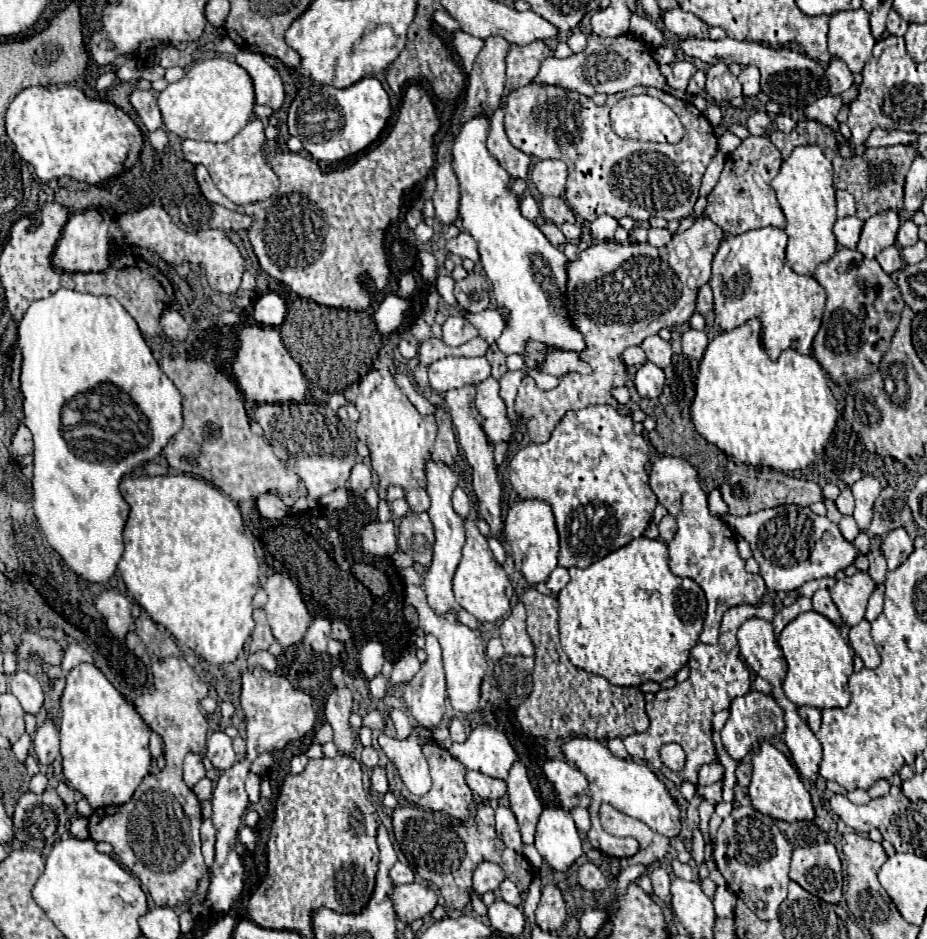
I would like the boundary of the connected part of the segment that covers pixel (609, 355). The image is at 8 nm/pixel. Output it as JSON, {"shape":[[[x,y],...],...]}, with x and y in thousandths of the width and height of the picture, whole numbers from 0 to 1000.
{"shape":[[[757,232],[751,234],[740,247],[729,247],[725,256],[716,264],[706,264],[699,258],[695,260],[665,260],[665,258],[649,258],[632,264],[626,271],[626,277],[613,281],[613,319],[615,319],[615,334],[619,341],[619,347],[632,358],[632,364],[636,366],[634,373],[626,377],[628,383],[632,383],[639,390],[636,400],[626,398],[611,398],[606,400],[606,407],[598,415],[580,415],[576,405],[572,400],[563,403],[563,409],[559,413],[557,424],[557,439],[565,445],[567,458],[574,471],[591,471],[600,452],[604,452],[606,443],[615,437],[626,437],[643,430],[660,430],[669,439],[680,441],[675,432],[669,432],[660,422],[660,411],[673,411],[677,407],[675,390],[669,381],[669,375],[677,368],[688,368],[697,358],[710,356],[712,349],[718,347],[734,347],[744,341],[744,337],[751,330],[751,313],[757,302],[766,298],[766,281],[768,275],[781,253],[781,247],[777,241],[768,239],[768,234]]]}

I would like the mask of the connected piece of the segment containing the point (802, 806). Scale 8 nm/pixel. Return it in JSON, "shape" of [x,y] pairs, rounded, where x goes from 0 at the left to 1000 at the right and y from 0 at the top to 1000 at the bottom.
{"shape":[[[822,790],[813,803],[811,803],[811,831],[807,837],[807,846],[811,852],[811,858],[835,871],[835,873],[848,873],[848,875],[857,875],[857,873],[876,873],[878,871],[878,858],[876,858],[876,848],[869,841],[869,837],[863,831],[861,820],[852,814],[852,809],[837,799],[831,790]]]}

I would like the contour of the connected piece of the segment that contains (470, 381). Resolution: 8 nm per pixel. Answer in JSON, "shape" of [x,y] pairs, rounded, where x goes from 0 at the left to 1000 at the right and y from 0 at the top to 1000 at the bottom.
{"shape":[[[522,379],[477,381],[462,392],[464,411],[468,417],[481,417],[490,411],[516,411],[529,400],[529,388]]]}

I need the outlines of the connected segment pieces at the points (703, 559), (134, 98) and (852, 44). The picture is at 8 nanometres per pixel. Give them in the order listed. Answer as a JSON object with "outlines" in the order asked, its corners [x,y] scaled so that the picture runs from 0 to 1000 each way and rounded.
{"outlines":[[[[714,486],[703,494],[701,520],[710,535],[729,552],[731,567],[721,579],[723,584],[723,607],[734,616],[746,616],[762,633],[764,652],[759,660],[759,671],[755,684],[772,686],[779,654],[796,643],[820,643],[826,622],[820,611],[807,611],[803,607],[803,596],[794,584],[794,569],[775,550],[764,543],[764,528],[755,520],[753,503],[738,488]]],[[[151,94],[145,96],[140,100],[140,111],[145,113],[153,132],[162,141],[170,138],[175,134],[175,126],[173,126],[173,117],[168,113],[168,98],[166,96],[151,96]]],[[[932,9],[908,11],[895,17],[893,53],[910,64],[919,77],[928,77],[941,60],[943,40],[939,36],[939,21]]]]}

